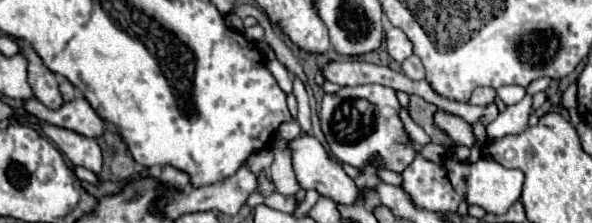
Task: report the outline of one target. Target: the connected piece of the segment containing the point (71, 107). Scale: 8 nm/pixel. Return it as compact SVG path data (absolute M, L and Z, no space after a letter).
M35 97L23 103L25 111L39 117L45 123L71 129L75 133L81 133L85 137L101 137L105 131L103 119L95 113L95 109L89 105L85 97L75 97L73 101L63 103L59 109L47 109L43 103L39 103Z

